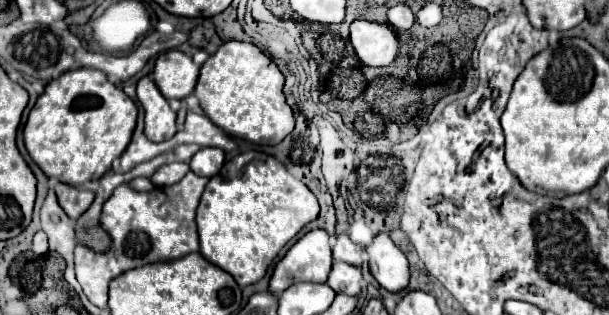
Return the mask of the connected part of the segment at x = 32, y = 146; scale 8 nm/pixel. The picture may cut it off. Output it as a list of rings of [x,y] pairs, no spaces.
[[[92,68],[70,70],[52,80],[36,100],[36,106],[30,110],[28,122],[24,126],[24,146],[30,158],[48,178],[58,178],[64,184],[80,186],[88,180],[102,178],[110,170],[112,160],[126,150],[136,126],[136,114],[136,104],[122,90],[110,84],[102,72]]]

